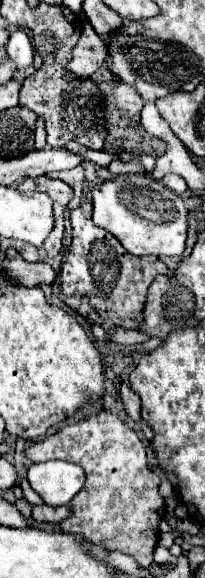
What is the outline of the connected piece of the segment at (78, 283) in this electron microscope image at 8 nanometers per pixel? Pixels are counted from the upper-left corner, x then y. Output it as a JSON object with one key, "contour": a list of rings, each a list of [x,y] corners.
{"contour":[[[82,202],[70,212],[72,244],[66,258],[62,260],[62,270],[58,274],[62,284],[58,296],[90,324],[102,326],[104,330],[138,330],[142,324],[142,308],[150,282],[160,274],[170,276],[172,270],[160,258],[138,258],[124,252],[112,234],[94,226],[92,212],[90,202]]]}

